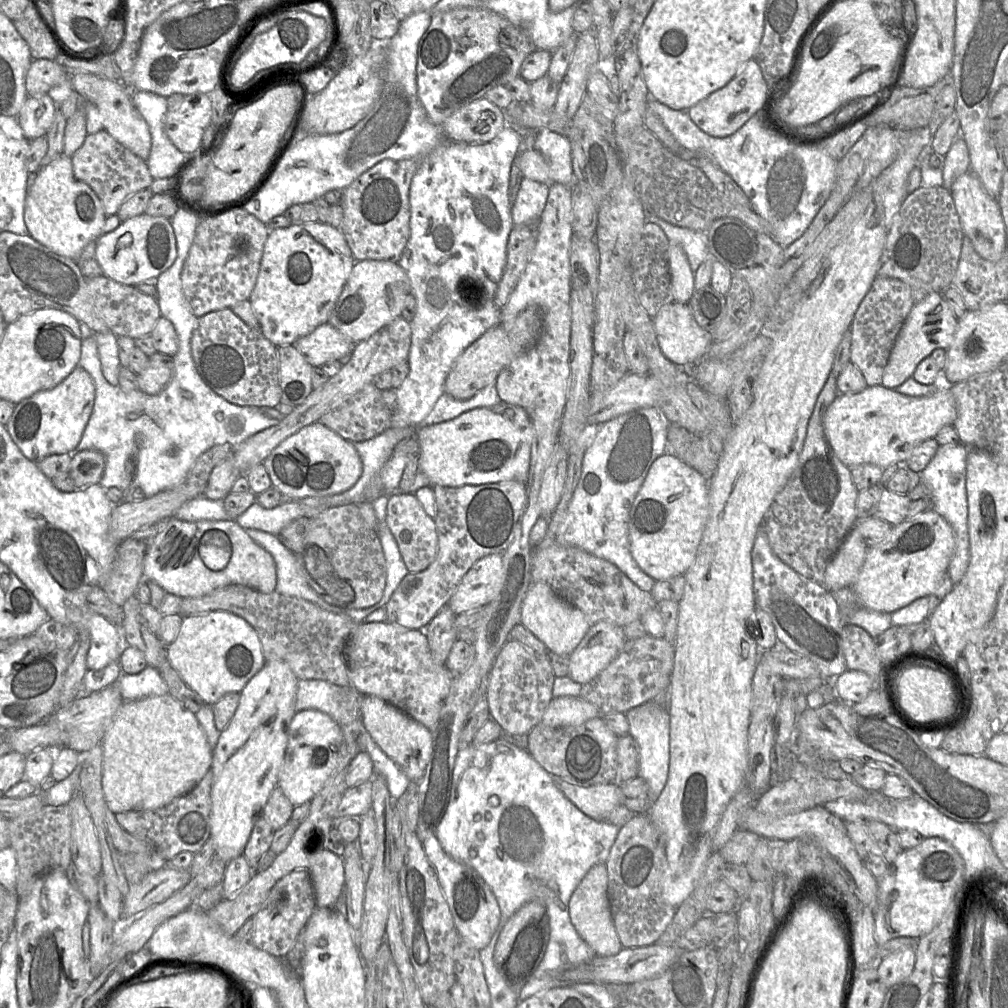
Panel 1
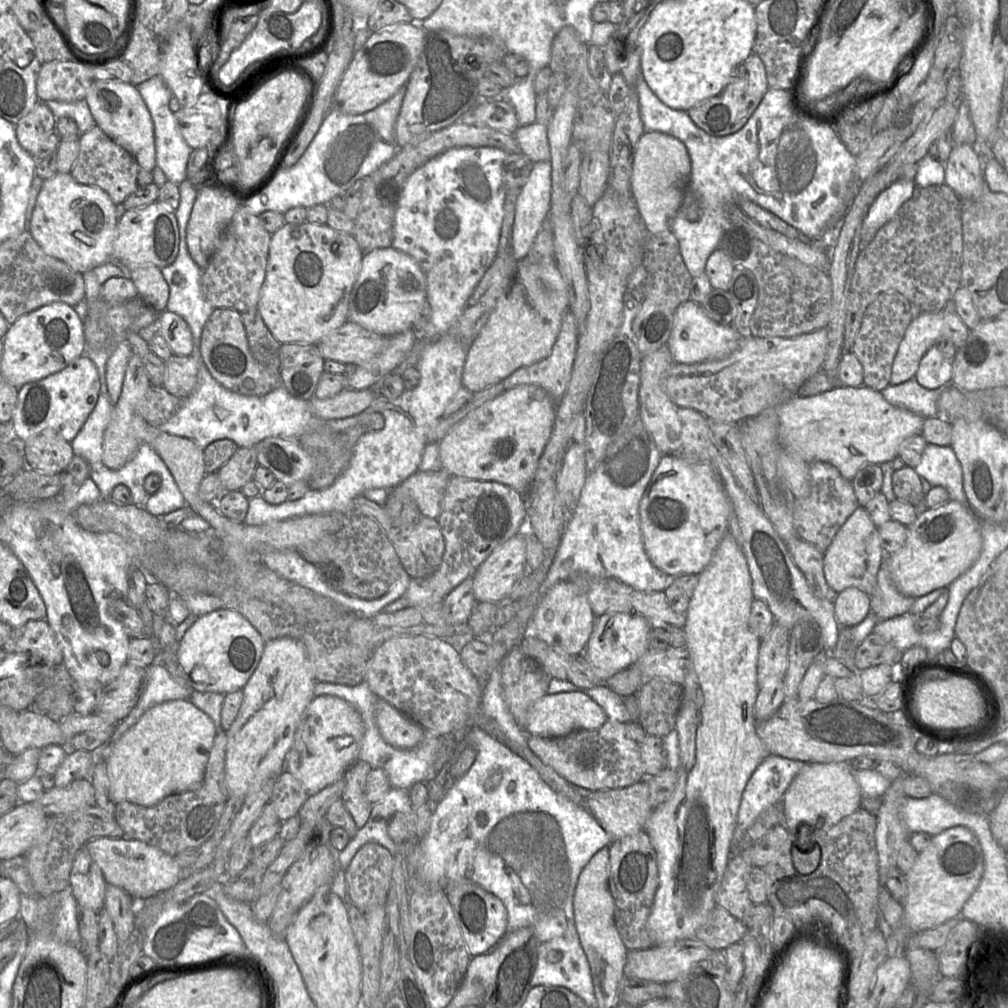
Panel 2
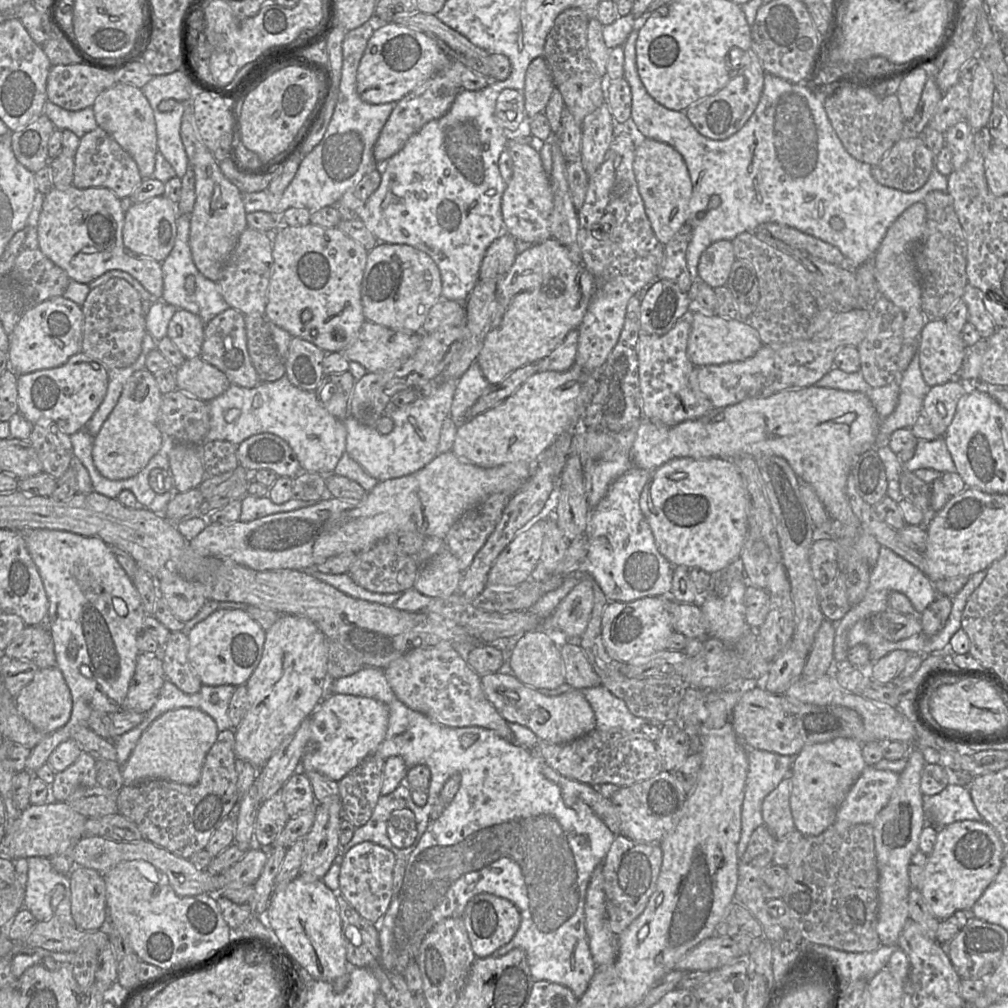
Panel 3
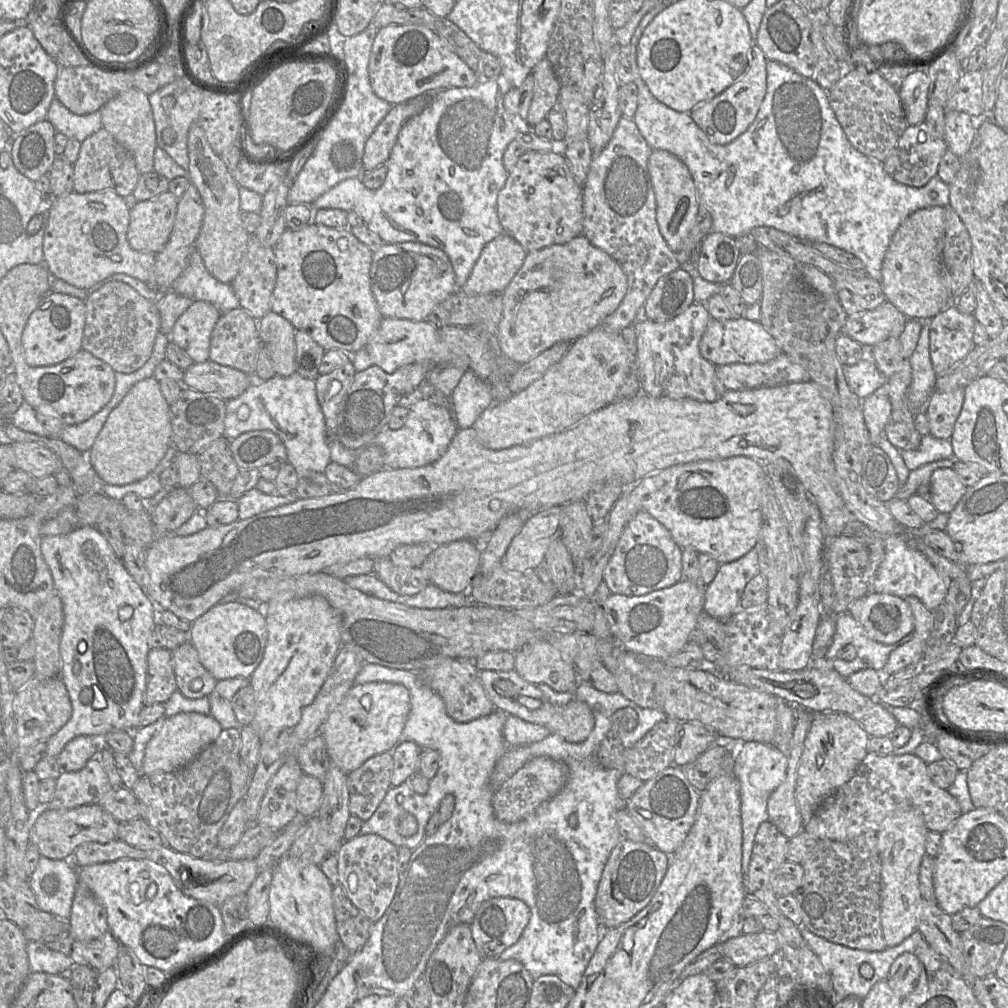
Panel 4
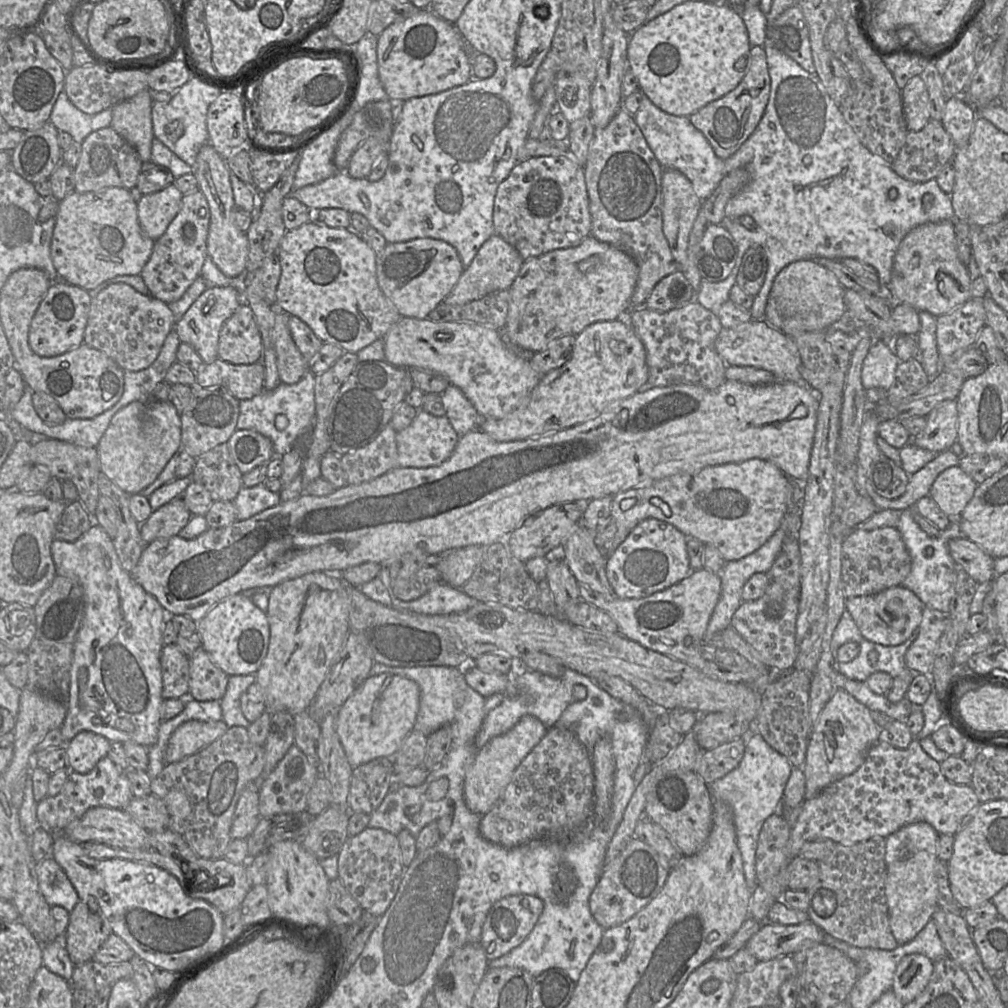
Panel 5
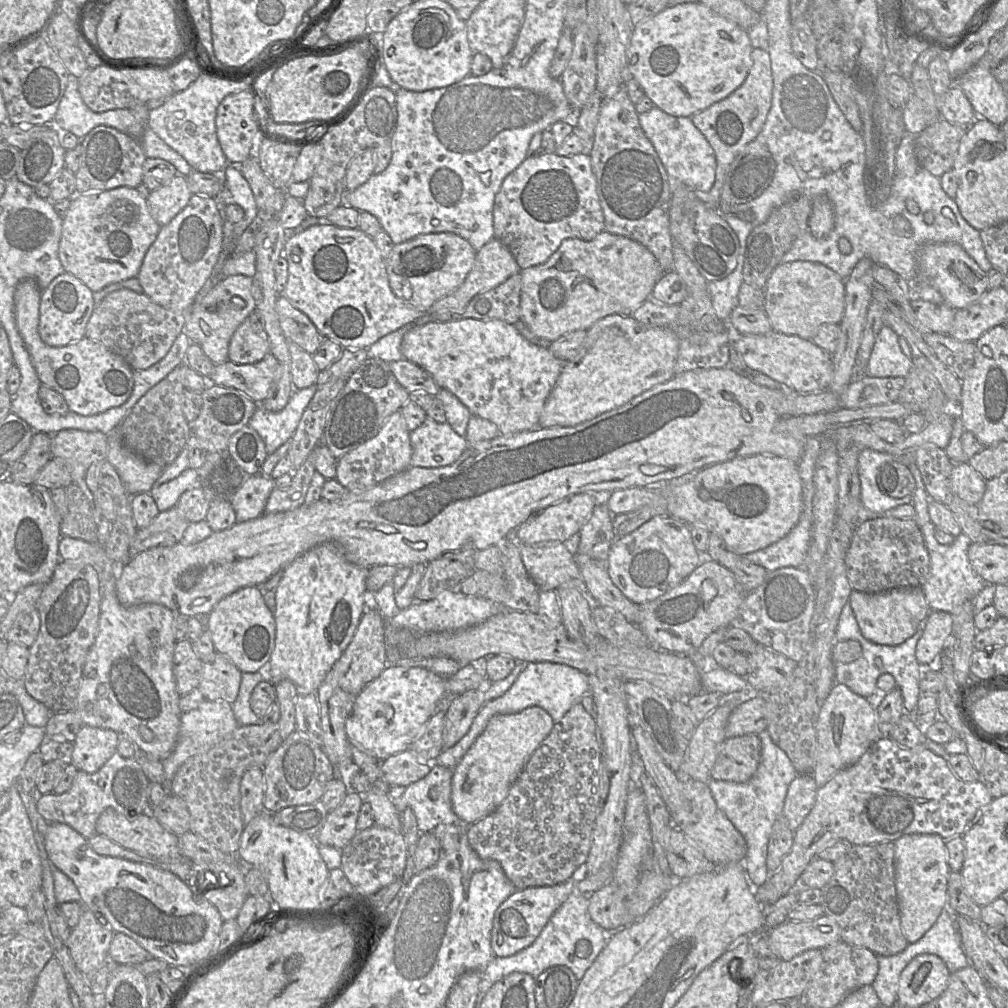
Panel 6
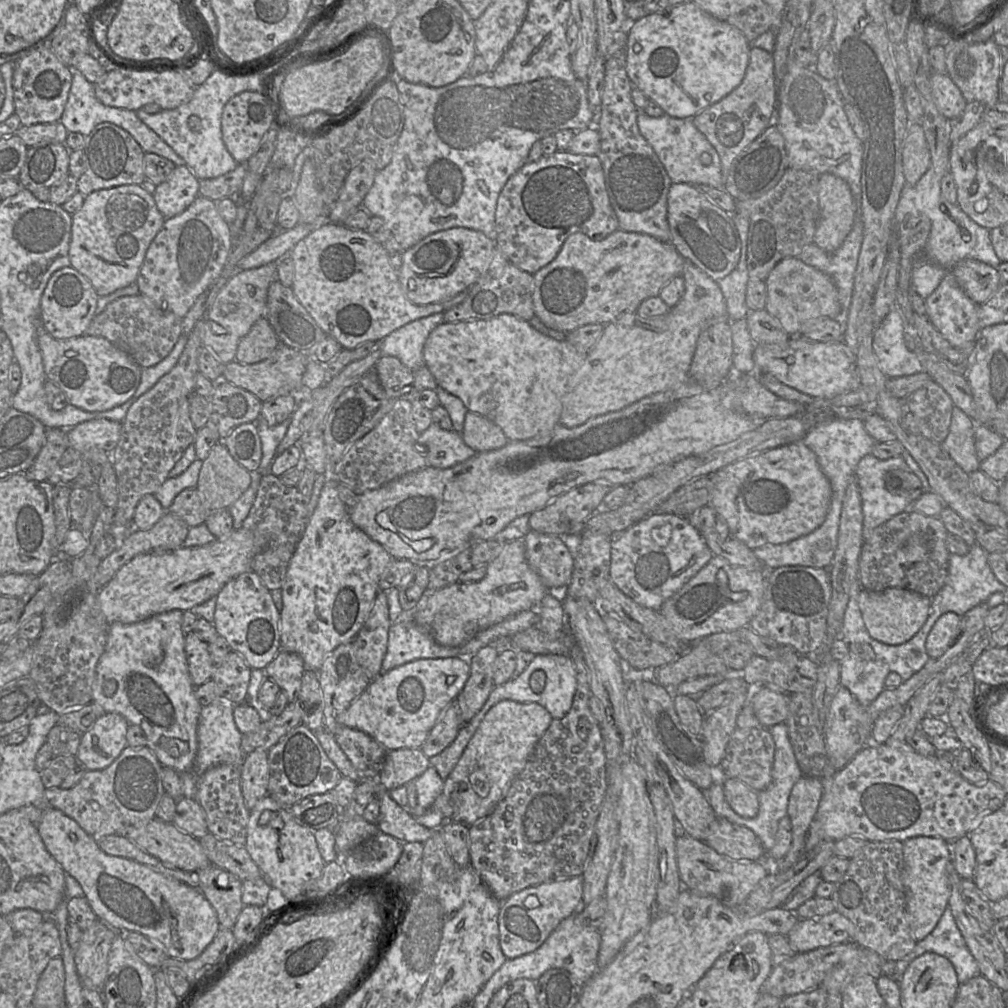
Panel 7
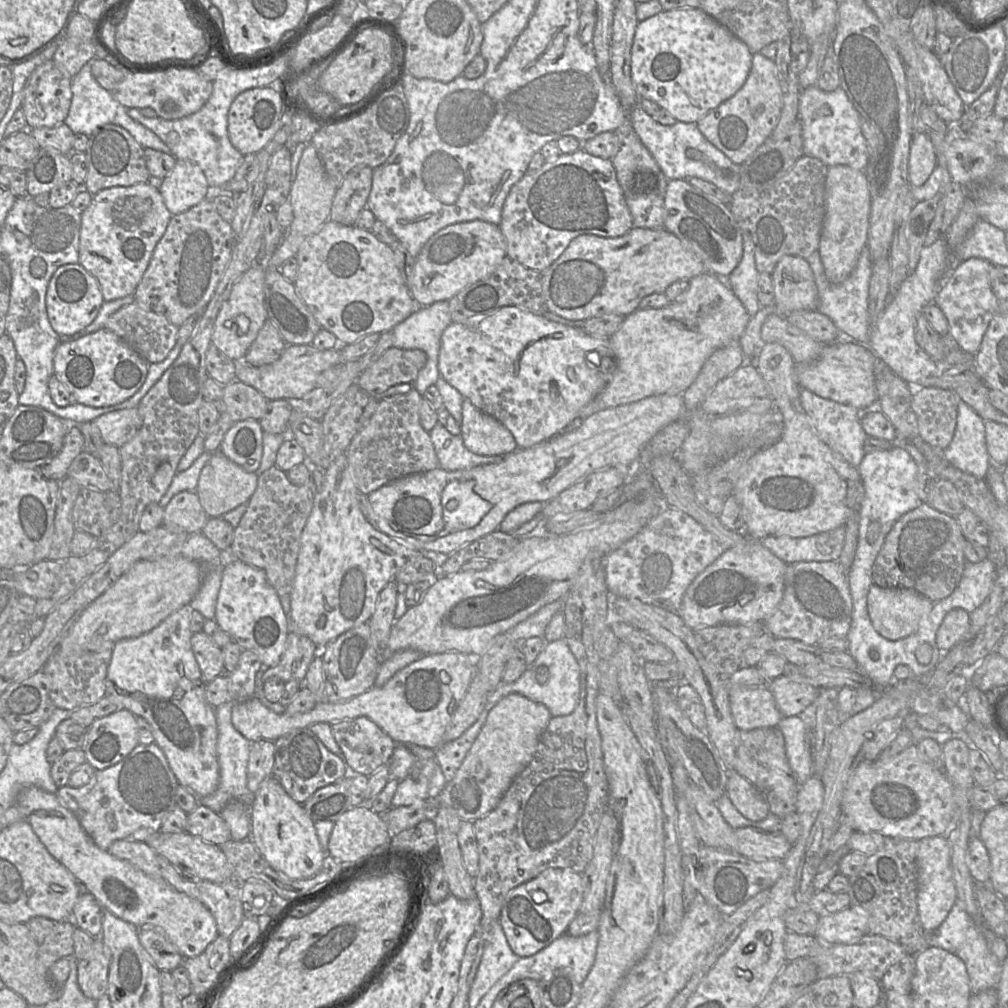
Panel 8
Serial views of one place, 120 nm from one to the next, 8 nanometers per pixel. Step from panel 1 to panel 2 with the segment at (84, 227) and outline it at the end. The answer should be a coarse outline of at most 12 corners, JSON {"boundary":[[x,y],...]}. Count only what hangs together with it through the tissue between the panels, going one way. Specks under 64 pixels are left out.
{"boundary":[[71,173],[43,180],[28,231],[83,274],[113,259],[116,205]]}

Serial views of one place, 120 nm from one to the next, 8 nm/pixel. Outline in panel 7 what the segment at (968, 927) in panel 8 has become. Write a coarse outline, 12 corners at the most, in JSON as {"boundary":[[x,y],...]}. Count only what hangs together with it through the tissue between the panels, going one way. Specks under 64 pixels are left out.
{"boundary":[[950,907],[931,933],[895,961],[899,982],[909,963],[926,952],[947,958],[959,984],[980,975]]}

